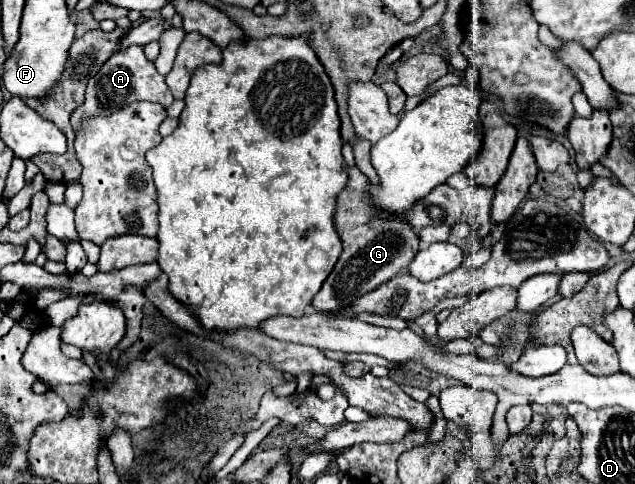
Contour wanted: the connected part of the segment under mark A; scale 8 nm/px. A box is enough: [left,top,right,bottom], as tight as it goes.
[71,46,173,134]

